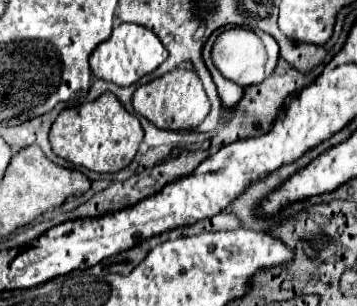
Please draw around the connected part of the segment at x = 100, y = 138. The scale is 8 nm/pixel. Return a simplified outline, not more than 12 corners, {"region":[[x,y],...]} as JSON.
{"region":[[107,91],[63,109],[53,151],[117,173],[143,141],[139,119]]}

